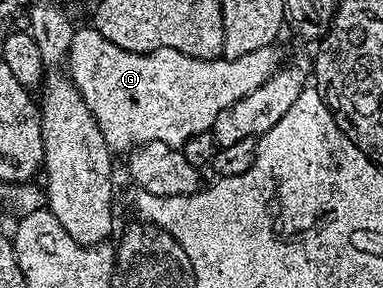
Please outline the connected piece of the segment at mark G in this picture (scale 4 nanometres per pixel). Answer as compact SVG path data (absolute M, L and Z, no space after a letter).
M94 26L79 27L73 33L73 41L69 45L69 53L65 70L77 85L85 105L93 113L101 133L105 137L112 152L130 152L146 143L164 143L167 146L182 148L189 137L202 131L210 131L213 121L217 121L217 113L221 109L229 109L233 101L241 101L253 89L265 85L269 77L279 70L281 60L274 46L257 49L257 53L247 53L245 57L229 59L194 59L177 49L162 47L156 51L126 51L113 41L105 41Z

